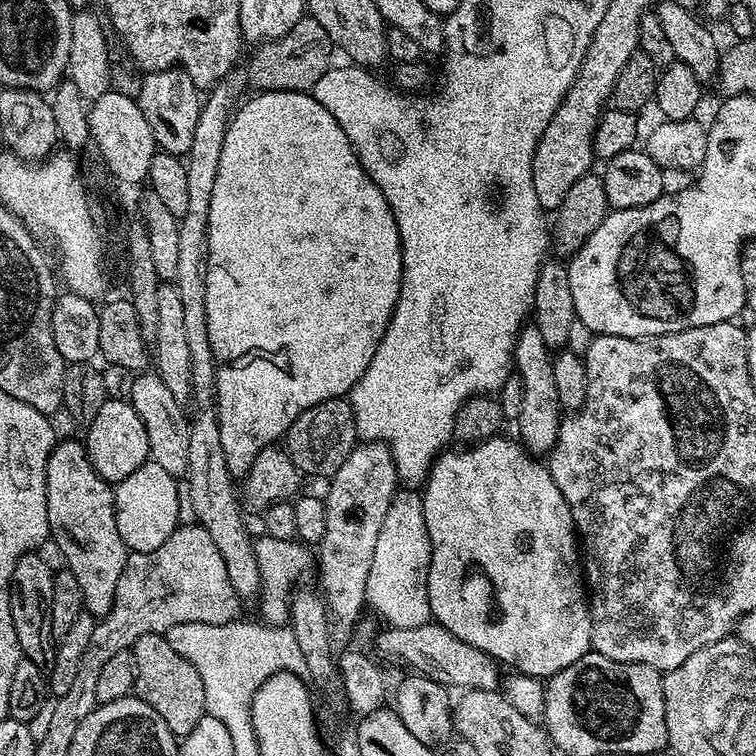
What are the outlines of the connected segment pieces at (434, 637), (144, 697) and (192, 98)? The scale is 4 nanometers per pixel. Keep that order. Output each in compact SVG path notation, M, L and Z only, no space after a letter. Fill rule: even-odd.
M429 622L413 628L387 627L379 634L376 646L388 660L397 660L405 664L408 670L421 676L429 676L434 682L451 686L453 689L496 688L501 683L501 665L487 656L478 646L470 646L470 642L462 642L462 638L454 638L450 630L441 624Z
M159 632L142 634L133 642L131 652L134 654L134 666L137 667L135 695L139 696L146 706L154 706L162 714L162 722L170 726L177 738L183 738L198 726L206 706L206 690L202 690L202 678L174 646L170 646L167 635Z
M177 67L148 72L142 79L138 103L146 122L150 122L150 130L157 145L163 151L178 157L188 153L190 142L194 142L194 126L198 126L202 103L202 92L196 83Z

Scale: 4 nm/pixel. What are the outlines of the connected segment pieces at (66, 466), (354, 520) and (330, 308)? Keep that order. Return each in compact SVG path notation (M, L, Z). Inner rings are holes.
M61 439L52 448L50 458L46 462L46 514L51 543L60 547L64 555L67 571L78 578L78 586L82 586L82 598L85 609L94 617L110 614L114 606L114 594L118 590L118 578L122 578L122 570L128 561L128 547L122 542L122 534L118 534L116 521L116 494L113 485L103 480L88 461L88 451L79 439Z
M364 442L353 448L350 455L346 458L346 462L342 462L342 466L338 466L336 473L331 476L328 488L328 496L323 497L324 505L326 506L326 534L320 540L318 545L318 572L320 568L320 582L318 585L322 591L324 605L328 607L328 622L330 624L330 642L333 649L344 650L353 643L352 627L360 618L360 611L365 611L366 608L366 578L370 578L370 566L374 563L374 545L378 543L378 530L382 530L382 521L386 518L386 510L390 510L392 499L396 497L398 491L398 479L396 474L395 460L392 457L391 450L386 443L381 442Z
M260 92L253 100L248 100L244 105L239 105L238 111L229 119L228 128L224 131L224 141L222 142L222 158L218 162L218 178L214 178L214 198L210 198L210 218L208 219L208 262L206 264L206 330L210 334L210 346L212 356L216 360L216 421L218 430L222 434L222 454L226 454L226 466L230 470L233 478L243 478L248 475L250 466L254 466L254 458L264 448L271 448L287 433L288 427L310 406L318 406L318 402L327 400L339 400L347 397L349 392L359 382L359 379L366 373L370 366L374 352L378 349L378 344L382 342L383 335L386 334L388 323L391 320L395 304L400 300L400 287L402 286L402 274L404 273L404 250L400 246L400 235L398 234L398 222L382 194L378 190L376 183L368 177L366 170L360 164L360 159L356 156L356 150L352 147L350 138L346 138L346 130L338 126L334 114L326 110L317 100L306 92Z

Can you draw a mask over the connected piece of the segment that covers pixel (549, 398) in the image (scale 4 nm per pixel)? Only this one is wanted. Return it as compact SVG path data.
M534 326L521 327L516 338L514 353L514 372L522 382L522 414L518 414L515 427L520 427L519 443L528 449L529 453L547 454L552 451L558 438L562 409L558 402L558 390L554 386L553 353L542 342L542 334Z

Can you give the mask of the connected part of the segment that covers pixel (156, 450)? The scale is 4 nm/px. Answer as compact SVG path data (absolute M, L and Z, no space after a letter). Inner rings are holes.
M148 370L136 376L130 397L132 409L142 418L142 426L146 426L146 438L148 439L148 454L166 474L180 478L188 471L188 459L190 458L190 427L189 417L184 416L181 401L177 400L170 390L166 390L166 382L157 376L155 371Z

